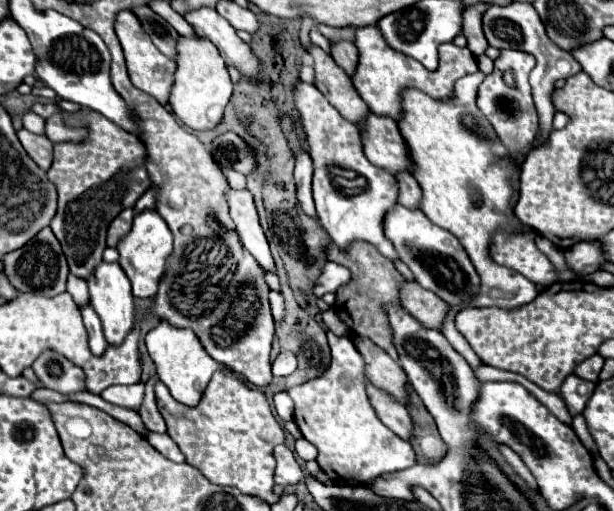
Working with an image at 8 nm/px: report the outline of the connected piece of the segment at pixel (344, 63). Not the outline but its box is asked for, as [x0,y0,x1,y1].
[331,41,357,75]

